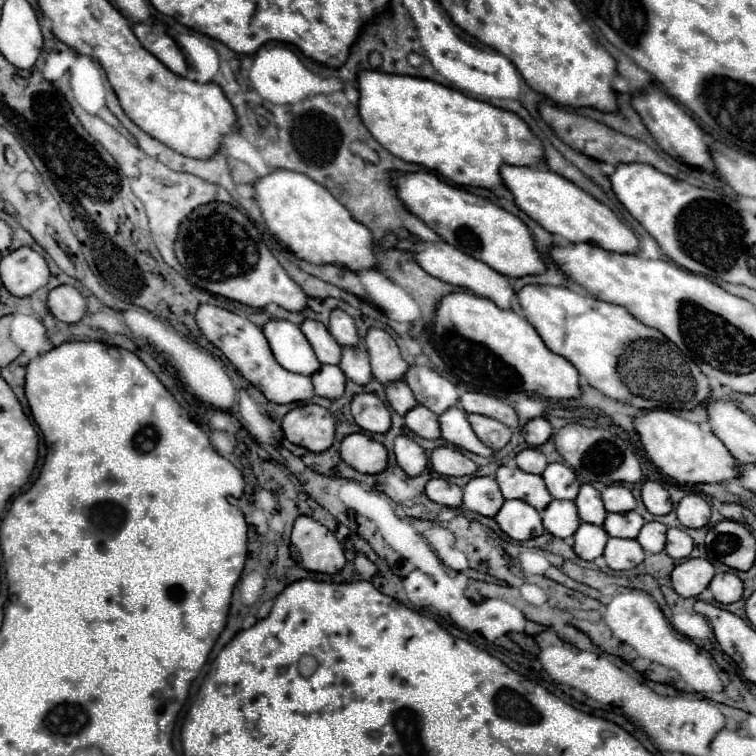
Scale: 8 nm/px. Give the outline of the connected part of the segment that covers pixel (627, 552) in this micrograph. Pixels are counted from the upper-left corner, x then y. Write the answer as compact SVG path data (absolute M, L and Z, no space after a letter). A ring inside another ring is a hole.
M610 537L604 549L604 559L610 569L626 571L642 563L644 551L636 539L614 539Z

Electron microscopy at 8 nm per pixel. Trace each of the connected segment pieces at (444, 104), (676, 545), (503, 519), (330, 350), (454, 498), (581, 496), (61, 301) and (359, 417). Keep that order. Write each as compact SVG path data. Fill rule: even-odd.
M360 71L358 85L360 85L360 117L362 123L368 127L368 131L372 133L372 137L386 151L400 157L402 161L422 165L434 173L438 171L444 179L452 181L454 185L482 187L492 191L494 187L504 187L504 181L500 177L502 165L534 167L546 163L542 141L530 131L526 121L512 111L494 107L486 101L472 99L456 89L444 87L430 79L420 79L410 75Z
M670 527L666 533L666 547L664 551L672 557L672 559L686 559L692 551L692 537L682 531L682 529L674 529Z
M518 499L504 501L494 519L500 529L516 541L526 541L544 533L540 513L532 505Z
M306 319L300 325L300 329L306 335L306 339L310 341L310 345L312 345L312 349L314 349L320 363L332 363L332 365L340 363L342 347L332 339L332 335L328 333L328 329L322 323Z
M436 477L426 483L426 495L444 507L460 507L462 503L462 489L448 479Z
M582 485L574 503L578 507L578 515L580 515L582 521L594 523L594 525L602 525L604 523L608 511L604 509L600 493L592 485Z
M60 285L48 295L50 313L64 323L78 323L86 315L86 299L72 285Z
M358 393L350 403L354 421L370 433L386 433L390 429L390 413L374 393Z

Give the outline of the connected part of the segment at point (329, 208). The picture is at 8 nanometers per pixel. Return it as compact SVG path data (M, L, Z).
M278 169L262 177L254 189L266 227L298 259L314 265L340 265L350 271L366 271L376 267L370 229L356 221L326 187L312 181L308 175Z

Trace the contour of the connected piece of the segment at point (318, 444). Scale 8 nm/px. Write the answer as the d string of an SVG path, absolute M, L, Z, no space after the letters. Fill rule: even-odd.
M298 405L282 419L286 439L312 453L324 453L334 443L334 419L320 405Z

